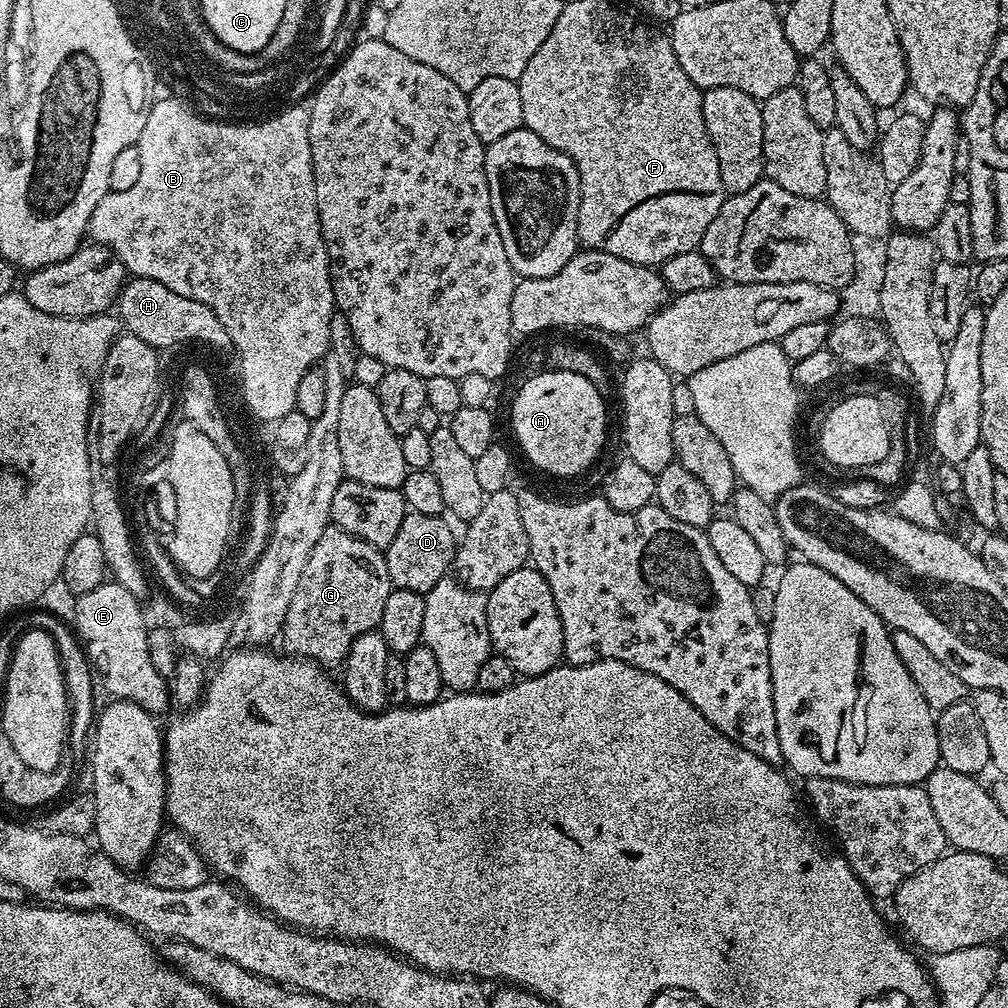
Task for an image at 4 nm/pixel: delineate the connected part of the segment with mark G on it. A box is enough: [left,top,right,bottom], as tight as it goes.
[282,526,392,666]

